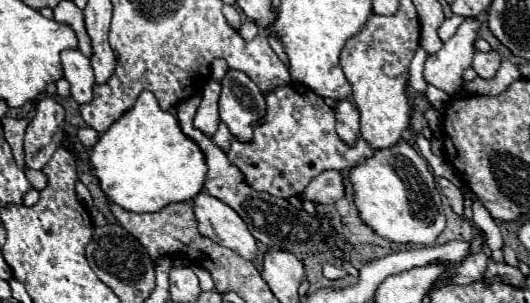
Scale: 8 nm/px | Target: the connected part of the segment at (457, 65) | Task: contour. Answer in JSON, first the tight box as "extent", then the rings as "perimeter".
{"extent":[423,20,479,92],"perimeter":[[[465,20],[457,32],[443,44],[443,48],[427,56],[423,78],[427,84],[443,92],[459,92],[463,86],[463,70],[471,66],[473,60],[473,42],[477,38],[479,20]]]}

